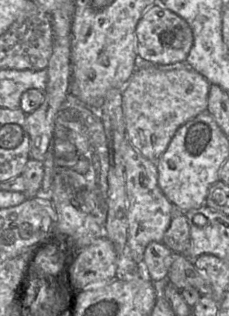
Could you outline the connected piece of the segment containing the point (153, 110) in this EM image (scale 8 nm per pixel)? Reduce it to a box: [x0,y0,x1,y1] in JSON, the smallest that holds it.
[122,61,211,162]

